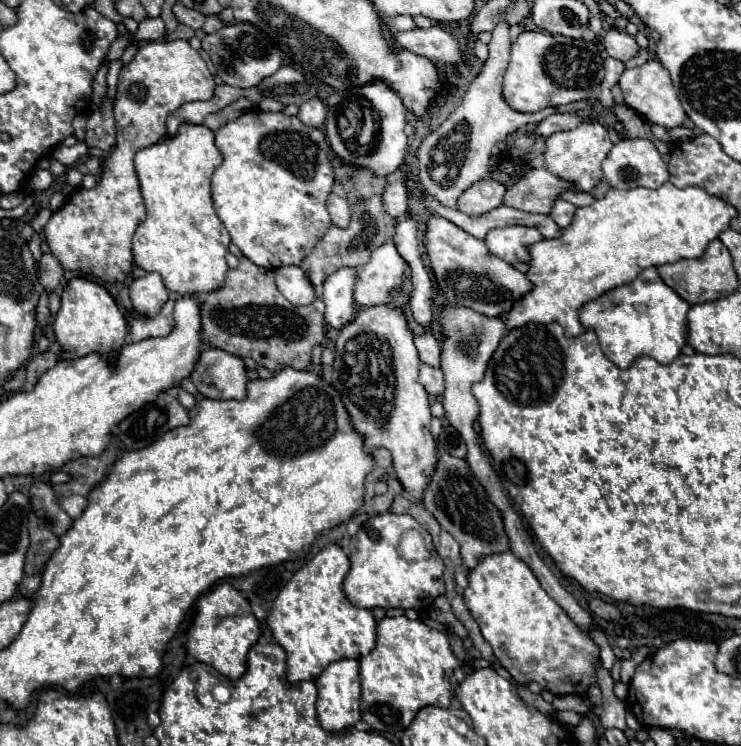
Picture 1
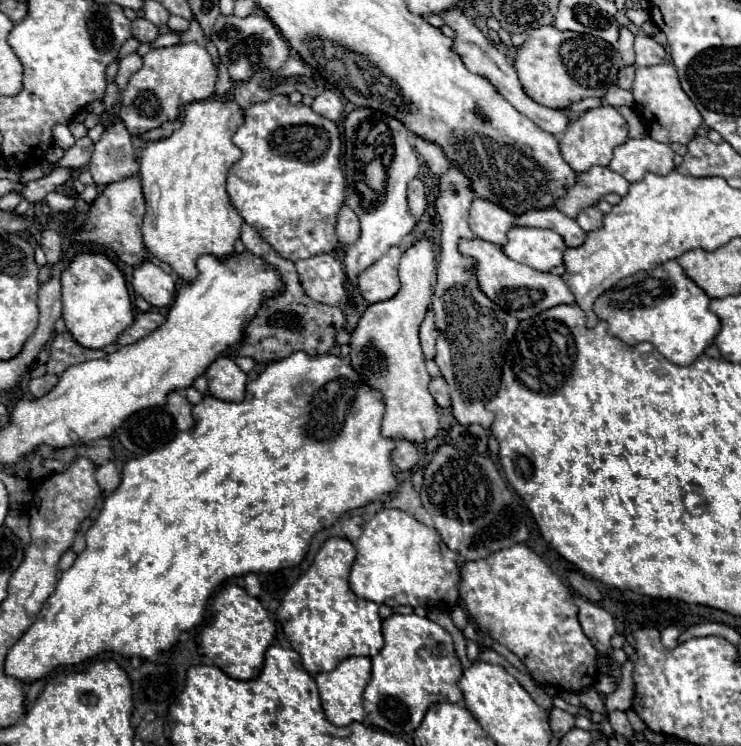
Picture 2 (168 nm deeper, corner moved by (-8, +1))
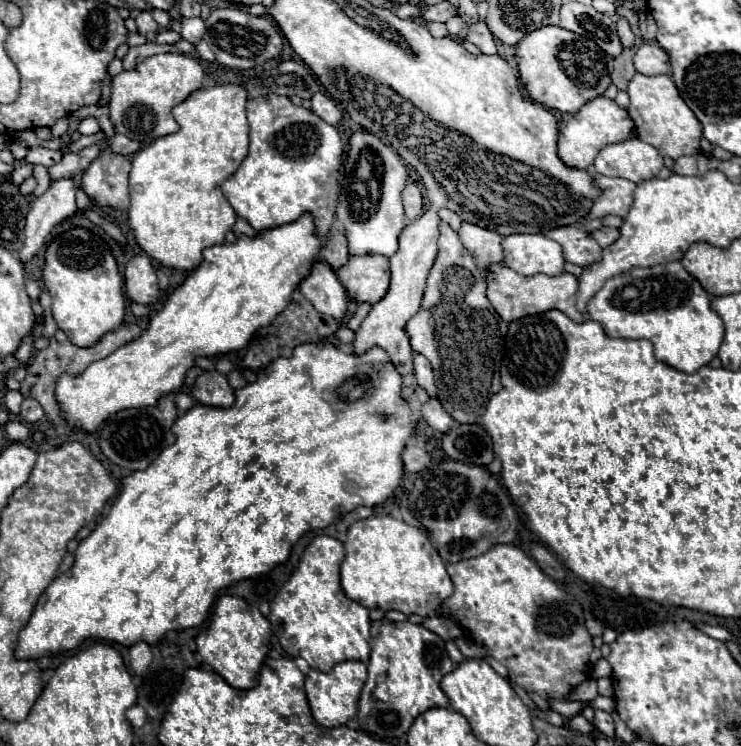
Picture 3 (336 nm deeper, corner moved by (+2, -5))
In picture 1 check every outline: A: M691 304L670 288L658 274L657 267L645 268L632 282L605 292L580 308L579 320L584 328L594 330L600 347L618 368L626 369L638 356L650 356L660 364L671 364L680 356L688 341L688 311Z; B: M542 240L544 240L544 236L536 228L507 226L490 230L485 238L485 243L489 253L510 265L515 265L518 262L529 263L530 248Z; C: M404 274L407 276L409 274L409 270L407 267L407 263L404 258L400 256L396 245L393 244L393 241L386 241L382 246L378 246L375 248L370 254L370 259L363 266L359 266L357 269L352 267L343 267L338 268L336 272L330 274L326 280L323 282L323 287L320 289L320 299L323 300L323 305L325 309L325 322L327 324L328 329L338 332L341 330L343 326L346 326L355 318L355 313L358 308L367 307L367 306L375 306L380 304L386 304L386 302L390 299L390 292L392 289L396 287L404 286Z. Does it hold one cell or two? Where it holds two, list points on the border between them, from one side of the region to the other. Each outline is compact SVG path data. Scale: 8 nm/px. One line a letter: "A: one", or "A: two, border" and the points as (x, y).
A: one
B: one
C: two, border (357, 269), (352, 293), (354, 303), (357, 306)

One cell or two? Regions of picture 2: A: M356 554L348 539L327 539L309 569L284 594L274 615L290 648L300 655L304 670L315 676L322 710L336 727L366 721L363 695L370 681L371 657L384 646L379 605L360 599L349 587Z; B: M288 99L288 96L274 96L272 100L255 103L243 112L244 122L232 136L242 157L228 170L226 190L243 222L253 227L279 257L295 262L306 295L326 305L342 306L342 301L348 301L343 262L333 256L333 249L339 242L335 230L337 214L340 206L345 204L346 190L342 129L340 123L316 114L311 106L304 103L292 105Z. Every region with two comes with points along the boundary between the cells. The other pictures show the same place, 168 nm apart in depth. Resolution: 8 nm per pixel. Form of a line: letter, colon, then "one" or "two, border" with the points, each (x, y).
A: two, border (370, 658), (362, 655), (348, 656), (331, 670), (319, 672), (315, 676)
B: two, border (332, 254), (315, 254), (294, 261)

